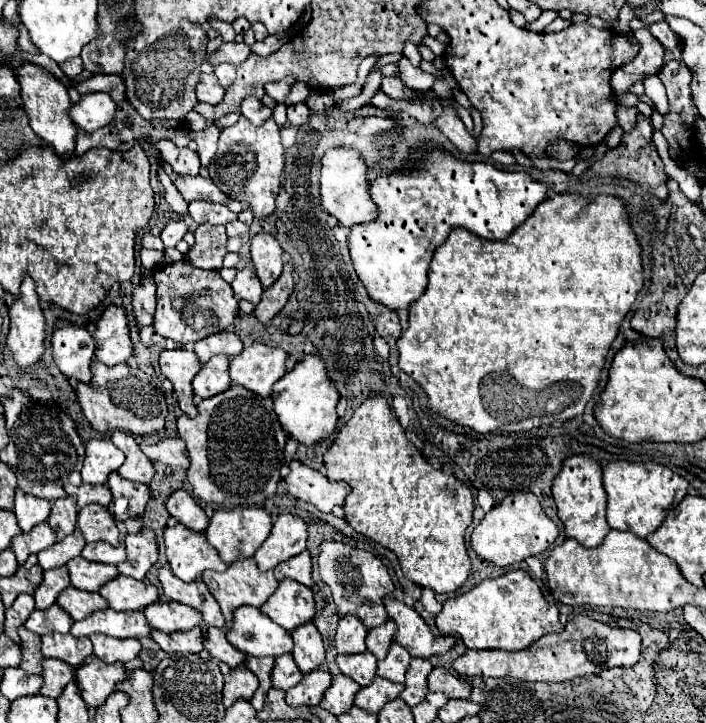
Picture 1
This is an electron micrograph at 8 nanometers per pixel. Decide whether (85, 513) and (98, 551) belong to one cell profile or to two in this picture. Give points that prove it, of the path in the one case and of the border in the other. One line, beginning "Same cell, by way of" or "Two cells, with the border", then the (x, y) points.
Two cells, with the border (86, 543), (103, 541), (111, 544), (111, 546), (121, 544)

